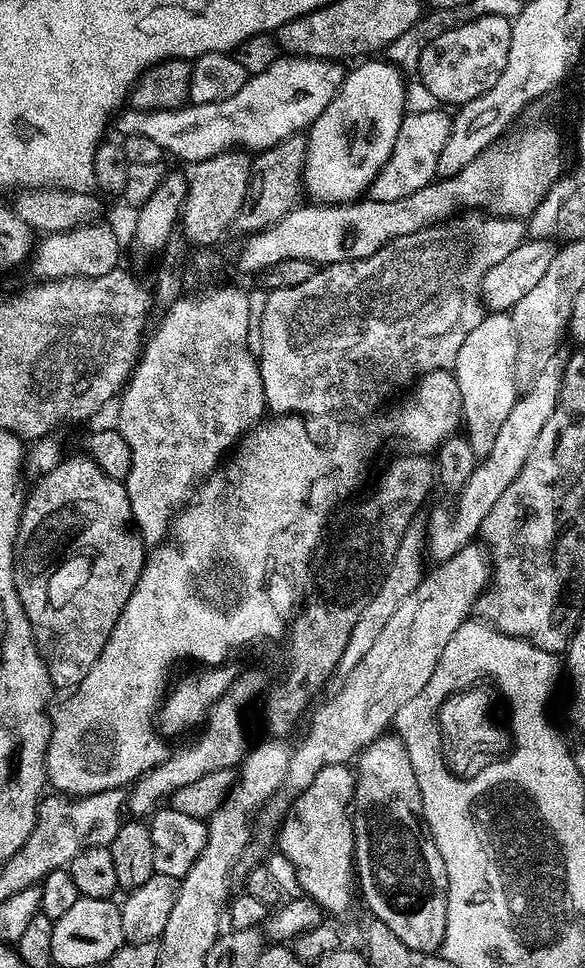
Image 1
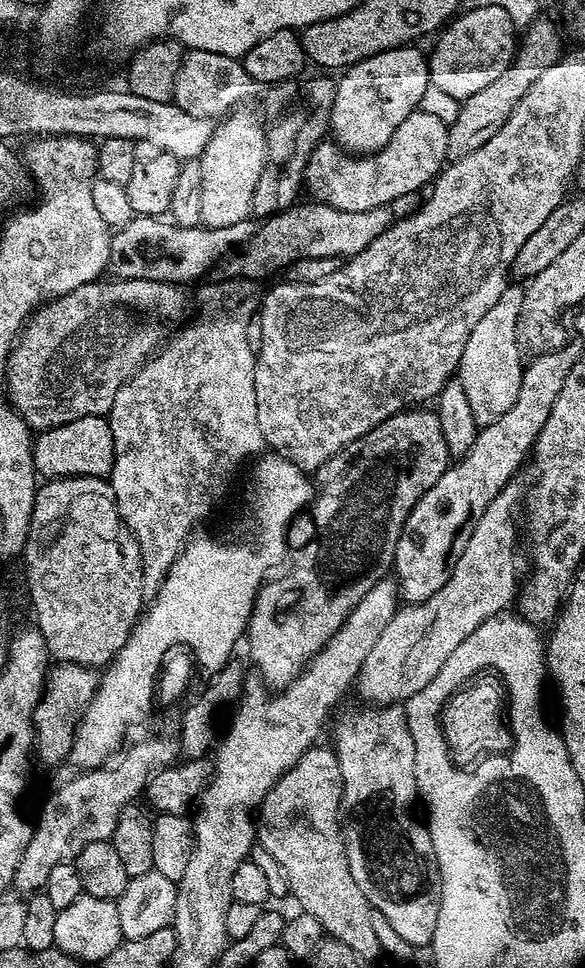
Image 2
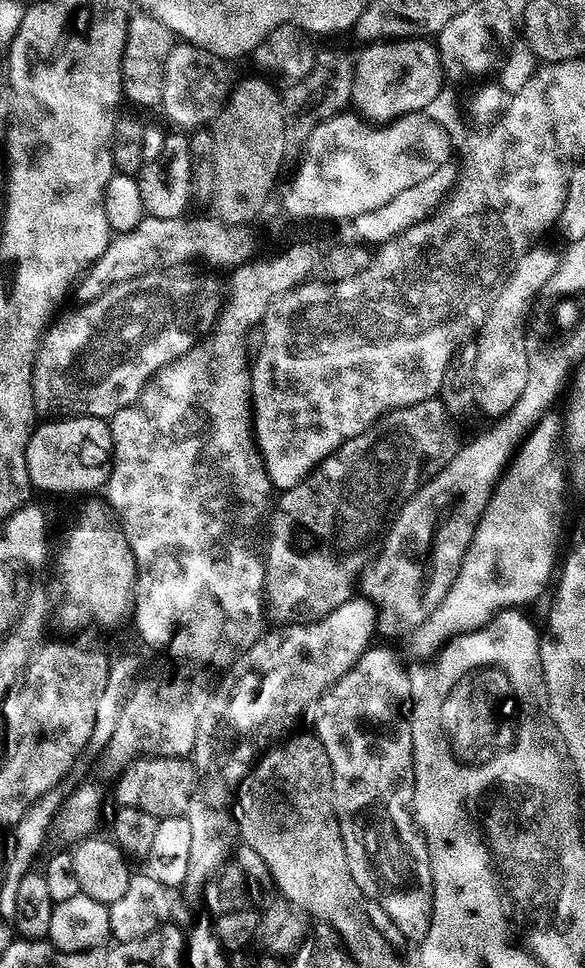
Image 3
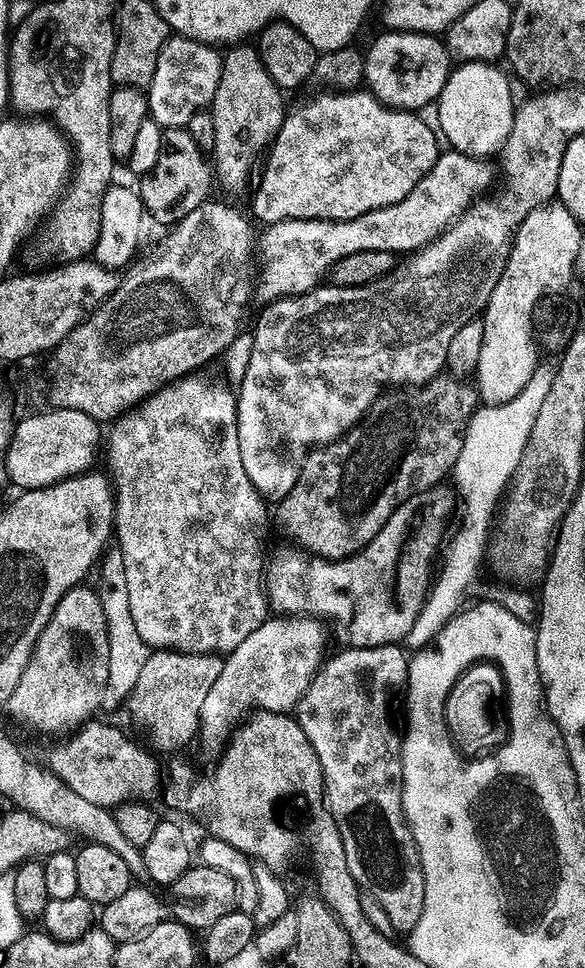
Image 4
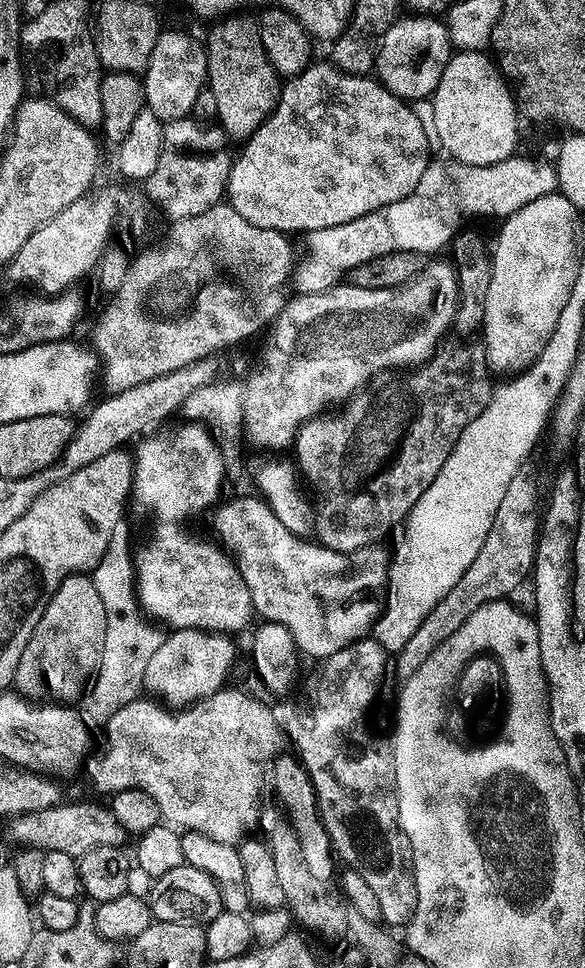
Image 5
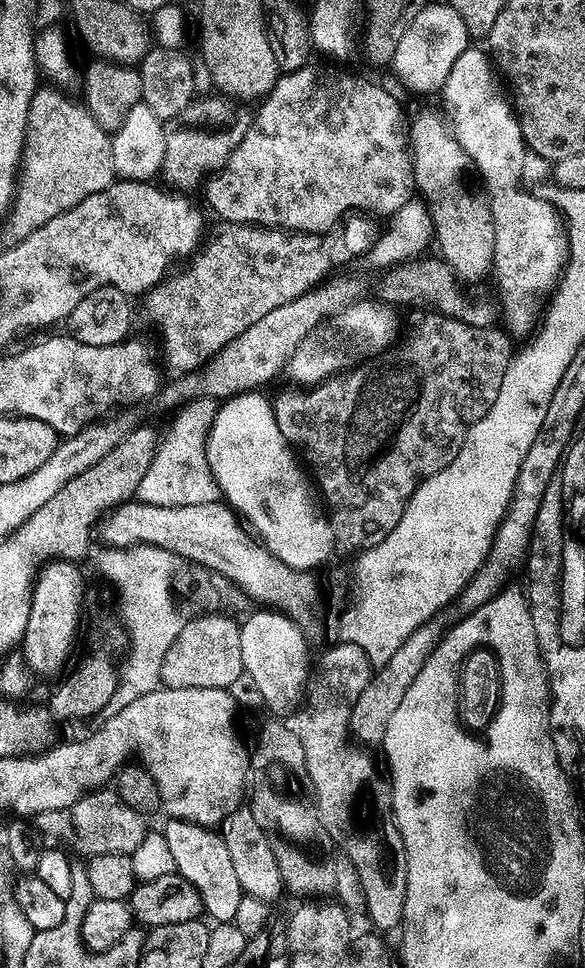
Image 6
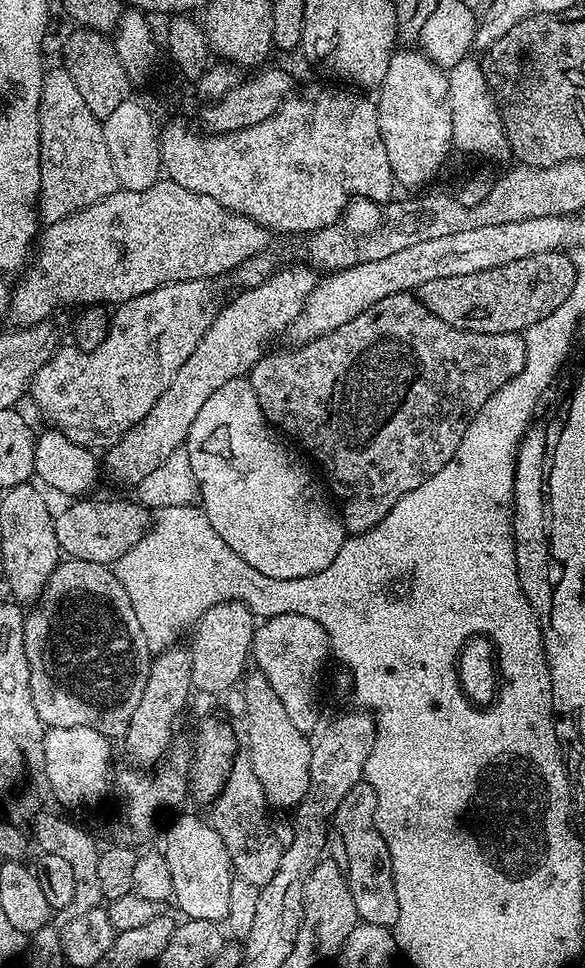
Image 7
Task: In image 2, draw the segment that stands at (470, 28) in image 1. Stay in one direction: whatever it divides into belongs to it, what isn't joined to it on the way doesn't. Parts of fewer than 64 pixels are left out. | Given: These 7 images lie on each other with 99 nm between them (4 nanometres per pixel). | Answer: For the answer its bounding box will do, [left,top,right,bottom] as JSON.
[426,6,518,102]

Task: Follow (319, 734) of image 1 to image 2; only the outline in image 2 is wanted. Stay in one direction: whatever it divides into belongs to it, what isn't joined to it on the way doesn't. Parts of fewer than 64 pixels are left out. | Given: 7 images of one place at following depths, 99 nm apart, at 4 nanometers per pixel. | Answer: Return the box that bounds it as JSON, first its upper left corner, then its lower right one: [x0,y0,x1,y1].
[354,478,526,706]

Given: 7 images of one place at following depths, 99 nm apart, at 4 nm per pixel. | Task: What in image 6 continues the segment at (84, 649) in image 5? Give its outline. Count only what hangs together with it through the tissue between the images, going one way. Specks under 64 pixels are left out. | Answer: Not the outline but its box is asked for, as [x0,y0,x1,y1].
[22,558,84,673]

